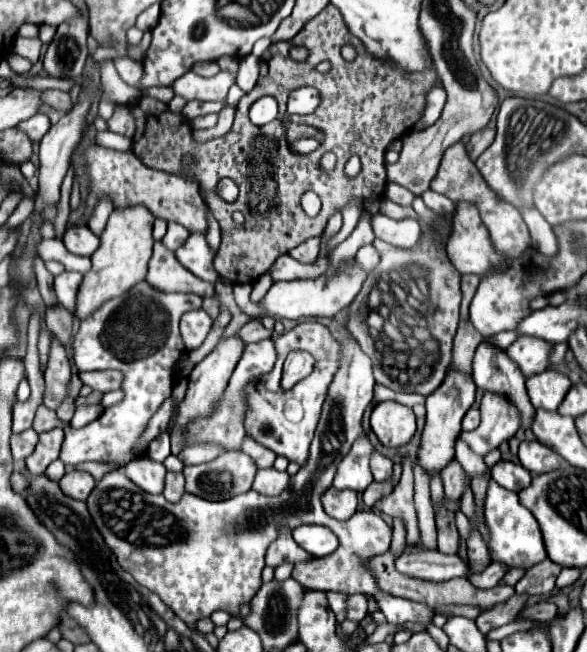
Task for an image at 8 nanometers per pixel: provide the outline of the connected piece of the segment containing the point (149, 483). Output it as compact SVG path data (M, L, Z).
M146 455L134 459L128 467L124 467L124 473L146 493L162 493L164 491L166 469L162 463L152 461Z

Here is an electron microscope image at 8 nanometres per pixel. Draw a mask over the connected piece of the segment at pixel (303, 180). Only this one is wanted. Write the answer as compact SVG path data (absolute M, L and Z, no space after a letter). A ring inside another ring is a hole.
M328 5L322 13L310 19L290 43L272 43L262 55L260 67L262 69L256 87L246 93L236 107L236 119L230 133L208 143L194 143L190 125L184 121L184 117L172 113L168 105L148 97L142 97L142 101L138 99L132 105L132 113L136 119L132 151L136 157L140 157L144 165L178 173L182 169L182 155L192 153L196 157L196 165L190 169L190 173L204 189L214 189L222 177L230 177L240 187L240 197L234 203L226 203L218 195L208 197L208 207L222 227L222 243L214 257L214 267L220 277L226 277L232 283L254 283L270 269L270 265L280 255L298 247L308 237L320 235L330 215L340 211L340 207L346 205L352 197L378 199L380 195L384 195L386 147L390 145L390 141L398 139L402 133L408 133L414 127L424 109L424 93L434 87L438 79L434 71L406 75L390 67L390 63L366 55L360 41L356 41L356 37L348 33L344 19L334 5ZM346 43L354 45L356 49L354 61L344 61L340 55L340 49ZM292 45L308 47L308 61L292 61L288 55ZM324 59L332 63L332 71L322 75L316 71L316 65ZM296 87L316 87L320 91L320 107L314 113L290 117L290 121L314 125L326 135L320 149L310 155L294 153L288 147L282 121L272 121L268 125L256 127L248 119L250 105L264 95L272 95L278 101L280 115L284 115L288 95ZM352 145L354 153L362 161L362 171L354 179L344 175L344 165L352 155ZM326 151L334 151L338 157L336 169L332 173L318 171L318 159ZM306 189L314 191L322 199L322 209L314 219L310 219L300 207L300 195ZM232 211L244 213L244 227L234 225Z

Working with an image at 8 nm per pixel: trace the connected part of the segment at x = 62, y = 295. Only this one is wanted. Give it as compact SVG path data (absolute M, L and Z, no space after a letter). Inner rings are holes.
M64 271L54 279L54 291L58 295L58 301L70 313L76 313L76 295L78 295L80 283L82 283L82 275L70 273L70 271Z

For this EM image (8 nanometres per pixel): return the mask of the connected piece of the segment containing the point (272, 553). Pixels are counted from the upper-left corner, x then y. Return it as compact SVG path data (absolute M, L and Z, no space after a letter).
M282 527L278 537L272 541L272 547L266 551L266 565L278 567L280 563L300 563L312 559L310 553L306 553L296 541L292 539L292 531L288 527Z

